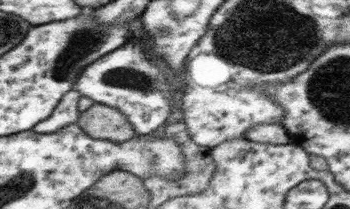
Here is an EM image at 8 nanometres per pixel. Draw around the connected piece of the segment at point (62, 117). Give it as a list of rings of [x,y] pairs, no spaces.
[[[71,89],[61,98],[49,118],[36,124],[32,130],[39,134],[51,134],[65,128],[68,124],[77,123],[80,116],[77,102],[81,98],[83,97],[76,90]]]

